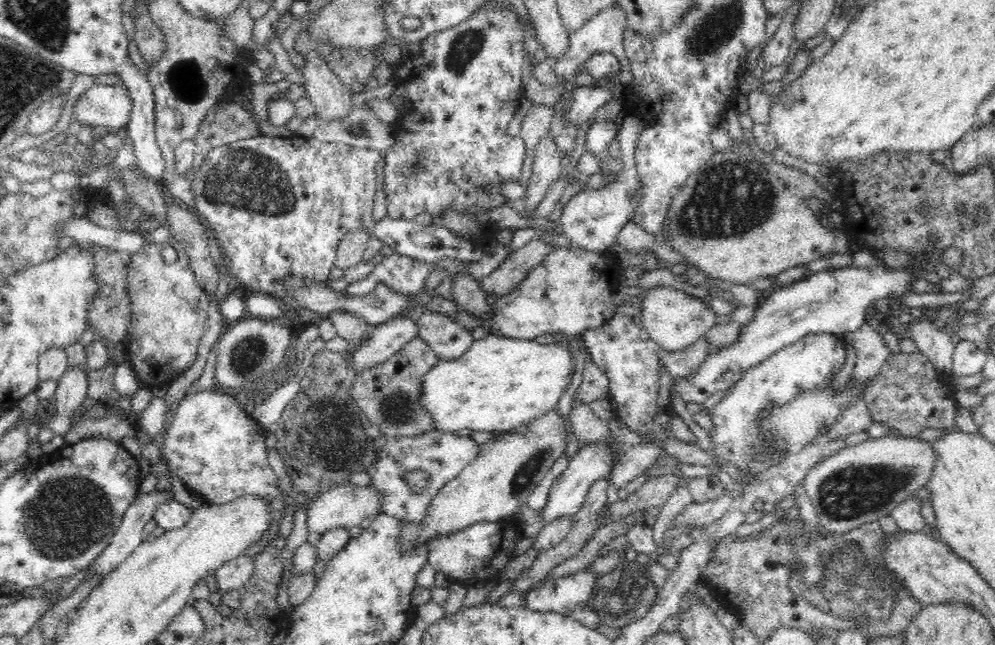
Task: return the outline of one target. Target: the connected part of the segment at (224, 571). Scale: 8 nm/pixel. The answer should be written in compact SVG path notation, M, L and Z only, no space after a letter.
M242 555L220 566L214 572L214 578L219 590L225 592L242 590L244 583L250 580L252 574L254 574L254 558Z

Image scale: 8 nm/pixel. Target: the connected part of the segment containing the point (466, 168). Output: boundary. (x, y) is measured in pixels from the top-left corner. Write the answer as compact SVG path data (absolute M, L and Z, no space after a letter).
M506 3L484 4L461 24L429 34L418 54L397 64L391 80L406 87L406 103L414 109L410 114L398 116L403 132L396 134L395 142L383 152L383 191L390 218L412 220L417 214L427 212L438 223L450 208L475 216L478 223L488 226L494 222L480 212L481 208L502 206L507 200L501 195L501 182L520 178L527 146L520 135L508 135L508 124L518 109L516 100L523 86L524 26Z

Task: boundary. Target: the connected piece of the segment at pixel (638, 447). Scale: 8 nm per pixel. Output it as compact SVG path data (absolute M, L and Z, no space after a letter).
M655 442L636 444L630 452L619 458L608 480L614 488L624 489L629 482L666 456L668 453L664 451L664 447Z

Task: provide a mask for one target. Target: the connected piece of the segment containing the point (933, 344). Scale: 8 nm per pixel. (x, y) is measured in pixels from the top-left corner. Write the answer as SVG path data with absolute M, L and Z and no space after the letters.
M922 318L914 320L908 332L938 374L945 374L946 377L952 374L955 344L948 330L939 330L931 321Z

